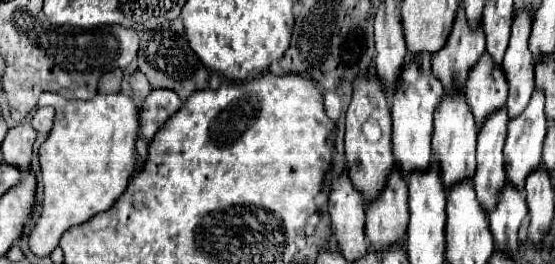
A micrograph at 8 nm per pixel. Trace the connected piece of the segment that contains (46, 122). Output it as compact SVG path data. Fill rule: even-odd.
M38 108L32 116L32 128L36 128L38 134L48 134L52 128L52 118L54 118L54 110L52 108Z

